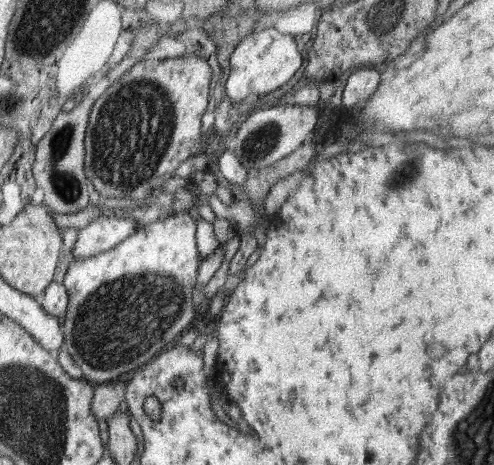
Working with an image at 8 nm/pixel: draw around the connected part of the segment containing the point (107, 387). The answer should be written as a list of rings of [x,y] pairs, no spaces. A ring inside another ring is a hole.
[[[119,380],[95,385],[91,401],[91,412],[96,419],[110,419],[125,399],[125,384]]]

